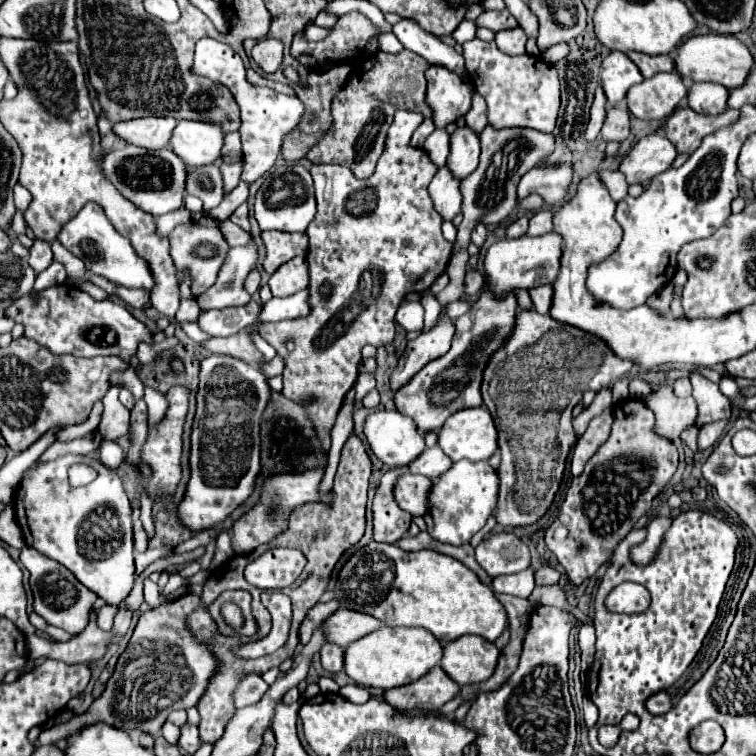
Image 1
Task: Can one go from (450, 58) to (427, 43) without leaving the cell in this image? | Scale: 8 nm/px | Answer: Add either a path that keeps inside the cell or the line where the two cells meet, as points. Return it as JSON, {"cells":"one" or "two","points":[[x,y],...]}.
{"cells":"one","points":[[439,51]]}

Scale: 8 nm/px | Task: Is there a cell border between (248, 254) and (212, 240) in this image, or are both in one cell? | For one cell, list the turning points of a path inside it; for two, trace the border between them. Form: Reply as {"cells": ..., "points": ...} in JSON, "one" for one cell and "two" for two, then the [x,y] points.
{"cells":"two","points":[[197,297],[206,292],[206,290],[209,290],[216,282],[220,268],[226,260],[231,247]]}

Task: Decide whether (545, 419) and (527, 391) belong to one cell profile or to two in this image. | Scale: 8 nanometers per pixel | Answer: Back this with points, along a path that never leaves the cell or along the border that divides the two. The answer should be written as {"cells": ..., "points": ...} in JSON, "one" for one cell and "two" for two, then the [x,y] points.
{"cells":"one","points":[[539,407]]}

